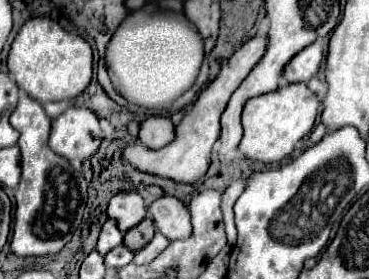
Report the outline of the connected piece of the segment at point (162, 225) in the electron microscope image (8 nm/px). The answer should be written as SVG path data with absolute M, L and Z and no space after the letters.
M160 197L150 207L156 229L170 241L186 239L192 233L190 213L186 205L176 197Z

